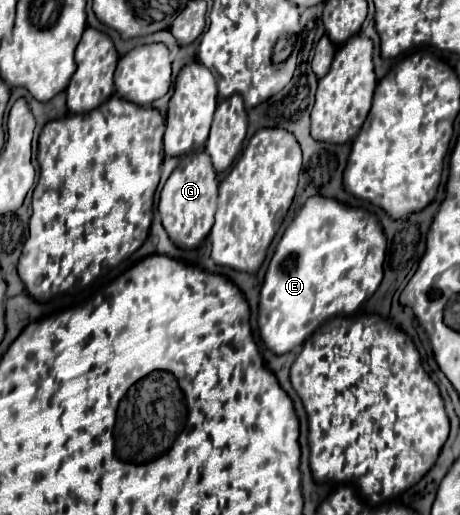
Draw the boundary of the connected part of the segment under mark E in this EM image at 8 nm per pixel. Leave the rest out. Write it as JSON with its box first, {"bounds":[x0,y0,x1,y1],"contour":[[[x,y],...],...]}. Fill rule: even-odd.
{"bounds":[258,194,386,354],"contour":[[[320,194],[308,198],[280,238],[260,290],[258,328],[266,348],[274,354],[286,354],[300,346],[326,318],[336,314],[352,314],[380,286],[384,276],[384,258],[386,236],[380,222],[372,218],[370,212],[350,208],[334,198],[320,198]]]}

